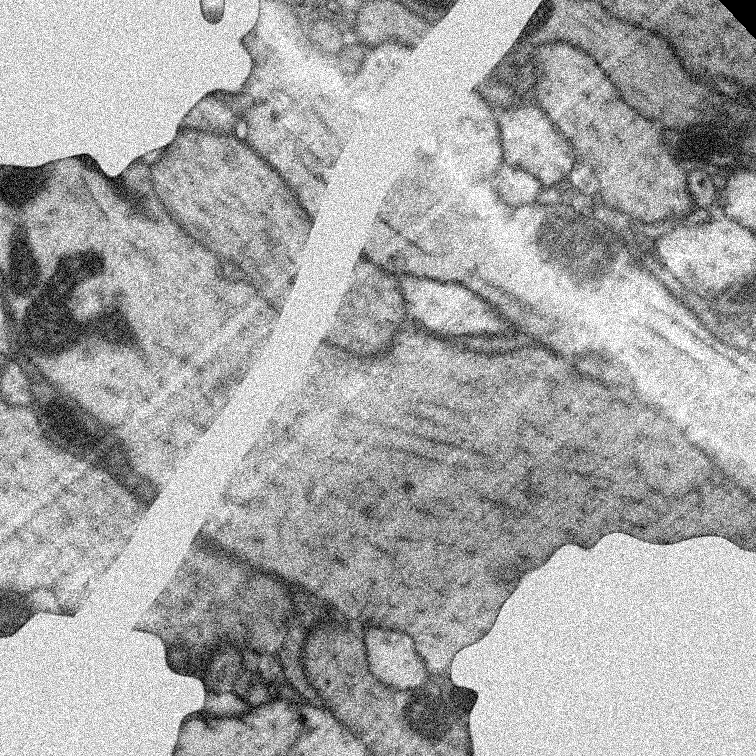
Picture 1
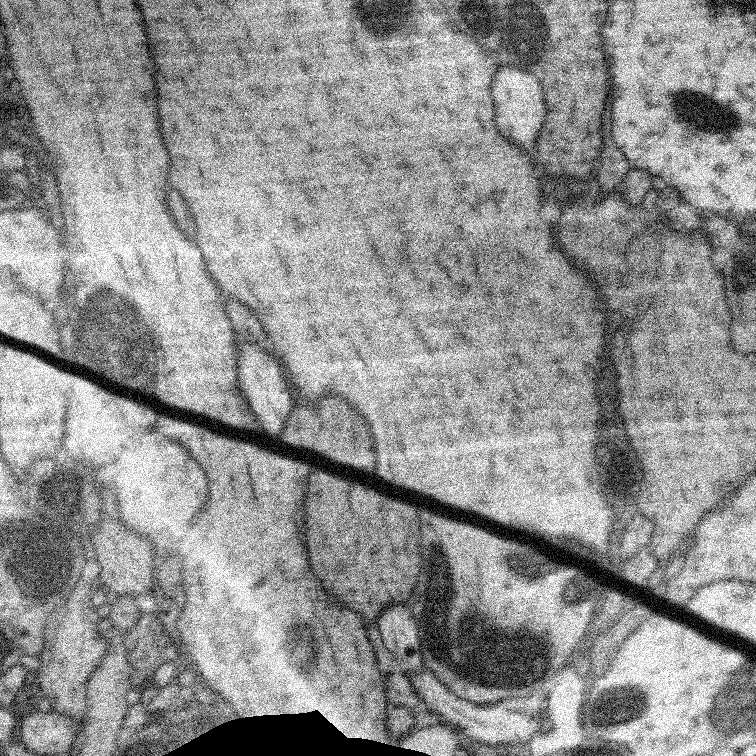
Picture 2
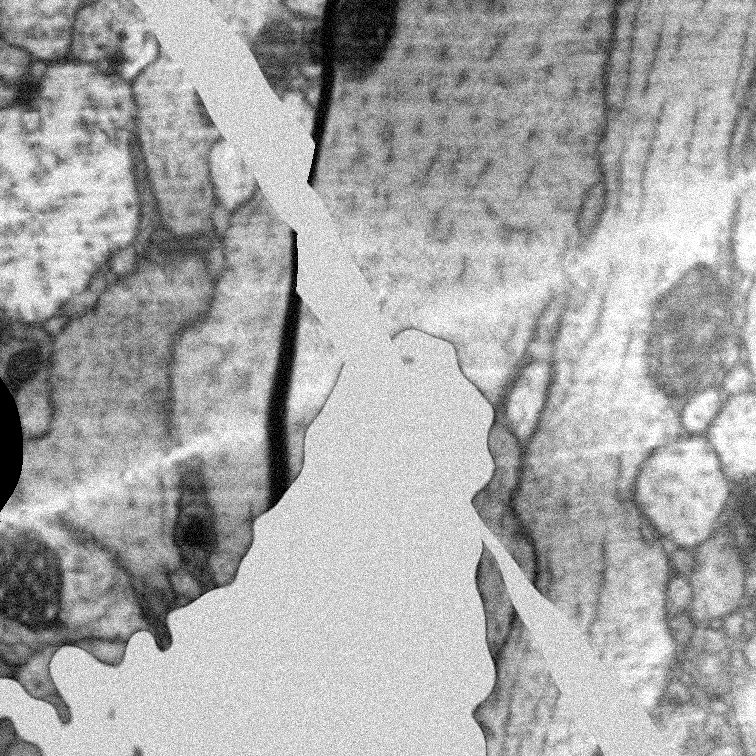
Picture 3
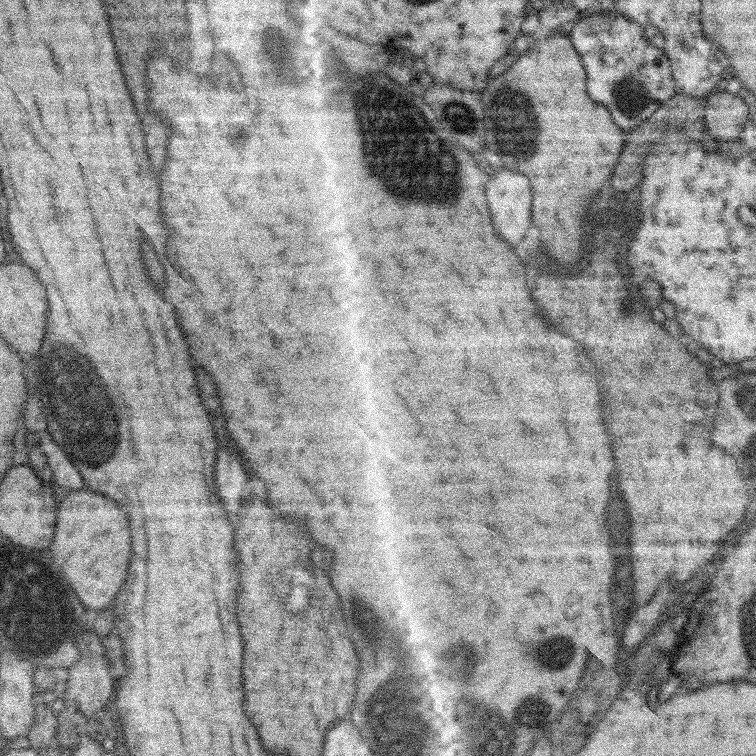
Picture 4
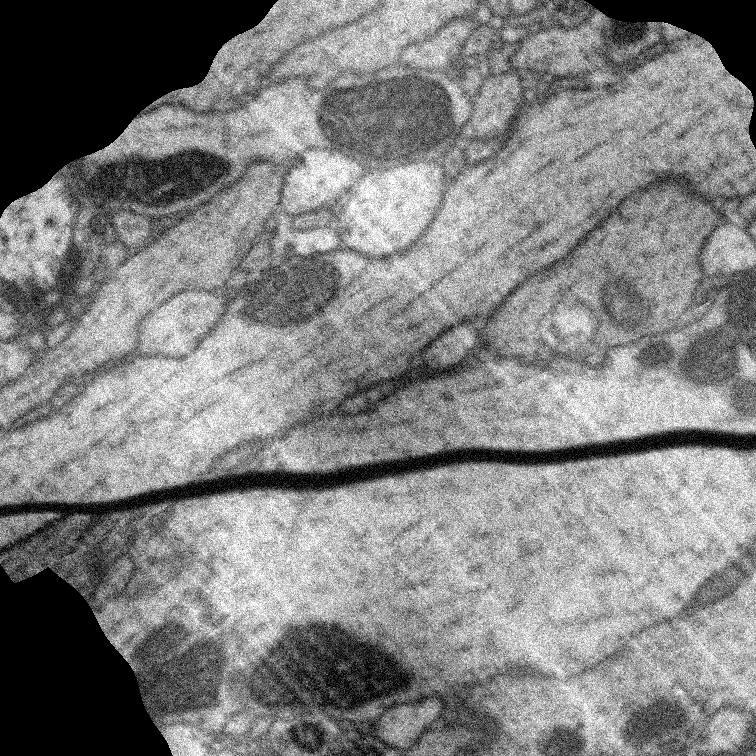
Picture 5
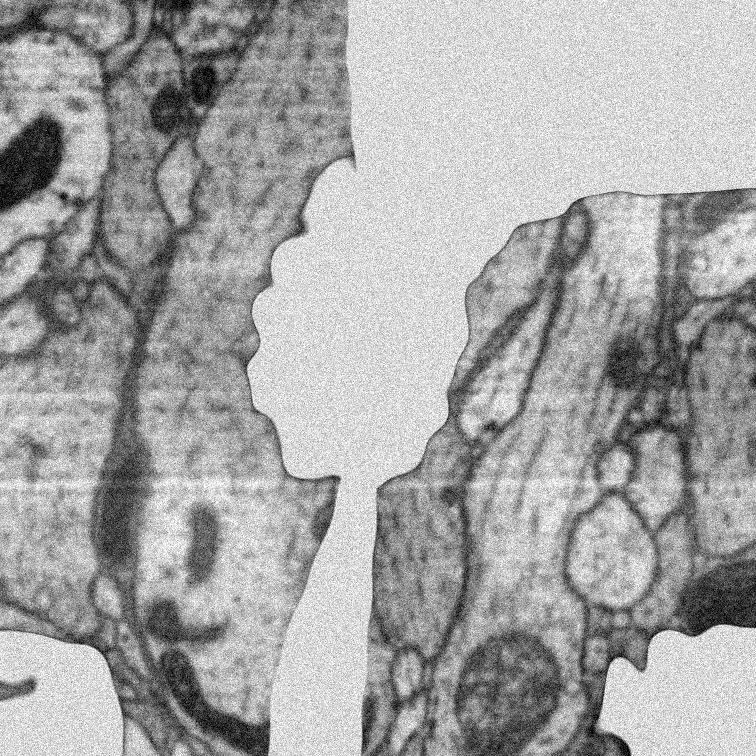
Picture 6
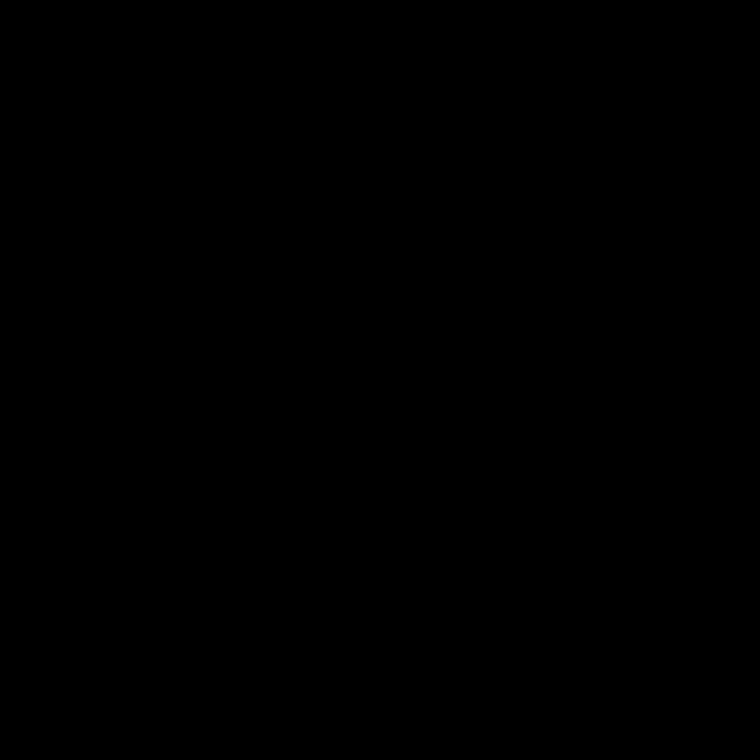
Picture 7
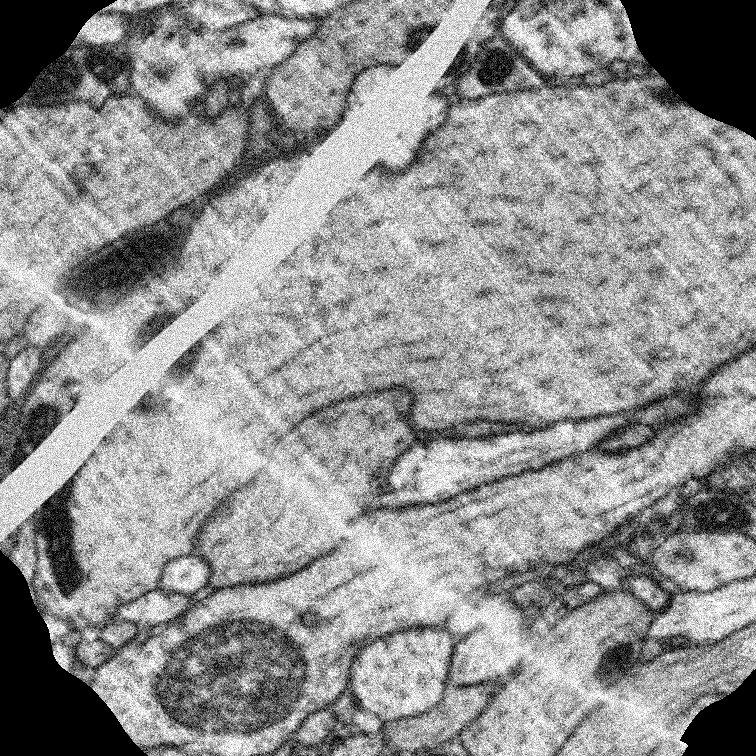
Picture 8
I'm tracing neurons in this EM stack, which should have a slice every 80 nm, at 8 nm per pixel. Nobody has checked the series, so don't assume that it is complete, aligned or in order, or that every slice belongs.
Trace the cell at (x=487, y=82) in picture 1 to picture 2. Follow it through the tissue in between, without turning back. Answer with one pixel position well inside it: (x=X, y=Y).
(x=126, y=562)

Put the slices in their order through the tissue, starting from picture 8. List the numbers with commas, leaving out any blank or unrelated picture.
8, 6, 1, 2, 3, 4, 5

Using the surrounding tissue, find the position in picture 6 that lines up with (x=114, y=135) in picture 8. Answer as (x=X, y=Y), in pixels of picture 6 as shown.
(x=23, y=414)

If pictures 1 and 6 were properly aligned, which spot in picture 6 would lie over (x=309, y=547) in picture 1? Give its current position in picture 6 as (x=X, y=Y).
(x=187, y=315)

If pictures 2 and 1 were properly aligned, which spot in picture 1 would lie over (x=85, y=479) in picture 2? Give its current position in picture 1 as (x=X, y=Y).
(x=508, y=92)

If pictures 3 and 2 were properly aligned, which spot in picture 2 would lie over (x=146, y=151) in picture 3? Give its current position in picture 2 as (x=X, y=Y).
(x=605, y=71)

